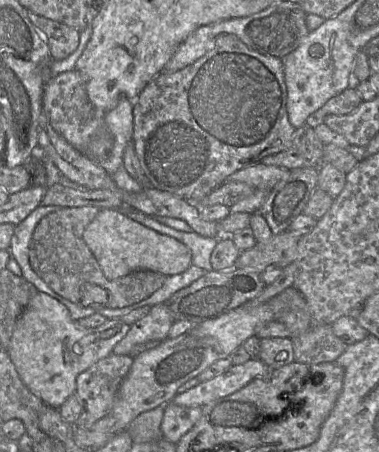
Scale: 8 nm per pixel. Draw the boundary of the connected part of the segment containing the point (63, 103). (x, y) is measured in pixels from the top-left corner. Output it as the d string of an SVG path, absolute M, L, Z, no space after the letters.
M76 69L63 72L44 85L43 112L51 127L90 160L106 157L111 151L112 137L105 125L106 113L93 106L86 92L85 80Z

